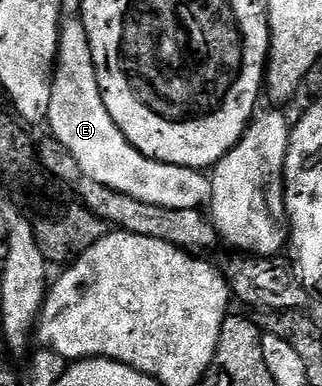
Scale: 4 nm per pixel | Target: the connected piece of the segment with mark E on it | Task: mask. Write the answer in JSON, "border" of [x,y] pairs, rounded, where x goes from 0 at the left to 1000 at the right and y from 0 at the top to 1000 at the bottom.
{"border":[[[199,44],[183,70],[183,148],[171,166],[171,187],[158,207],[158,256],[143,324],[158,326],[168,365],[189,370],[239,415],[258,438],[258,461],[326,477],[388,508],[413,508],[425,518],[450,518],[450,528],[488,528],[500,539],[540,544],[615,544],[652,516],[655,466],[627,440],[590,440],[571,430],[509,430],[457,409],[425,383],[401,373],[401,363],[351,321],[351,301],[326,280],[326,259],[314,249],[314,228],[301,207],[301,187],[289,166],[289,135],[276,124],[276,93],[264,83],[255,44]]]}

